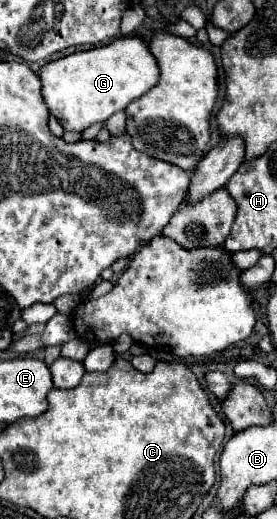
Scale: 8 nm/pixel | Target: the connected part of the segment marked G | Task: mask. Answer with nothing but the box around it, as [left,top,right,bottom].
[39,38,159,132]

